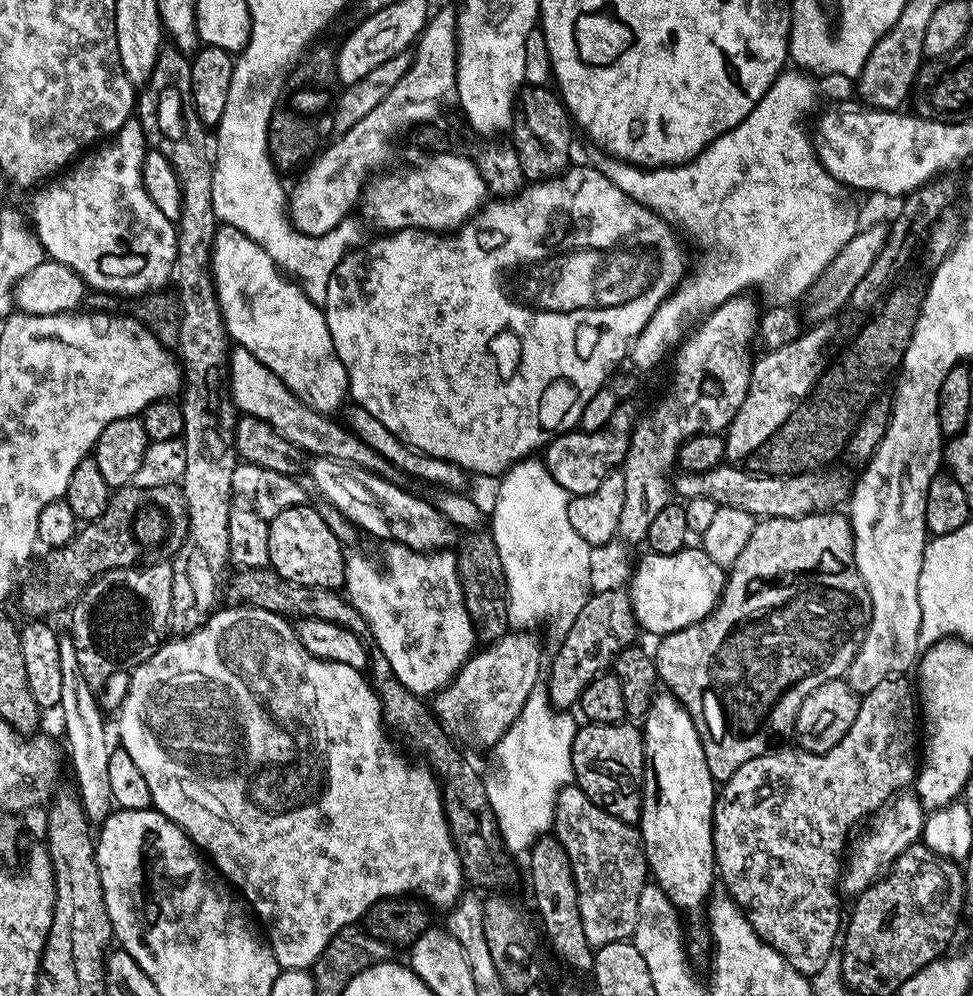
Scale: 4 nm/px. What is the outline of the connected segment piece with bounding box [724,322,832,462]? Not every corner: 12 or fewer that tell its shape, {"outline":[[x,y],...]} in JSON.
{"outline":[[828,322],[753,363],[724,434],[740,462],[808,397],[822,372]]}

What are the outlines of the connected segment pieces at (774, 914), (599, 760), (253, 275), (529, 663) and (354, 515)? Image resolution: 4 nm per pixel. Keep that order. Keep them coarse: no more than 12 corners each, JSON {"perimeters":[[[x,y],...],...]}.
{"perimeters":[[[863,693],[825,752],[746,762],[716,866],[807,978],[842,932],[848,831],[915,781],[918,700]],[[581,723],[572,774],[595,804],[636,826],[644,734]],[[237,228],[211,269],[233,345],[315,412],[349,395],[324,309]],[[512,630],[433,695],[445,725],[499,744],[539,685],[542,644]],[[315,457],[311,487],[361,533],[416,552],[458,535],[387,475]]]}

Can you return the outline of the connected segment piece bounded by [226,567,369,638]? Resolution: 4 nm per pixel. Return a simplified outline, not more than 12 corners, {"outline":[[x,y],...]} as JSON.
{"outline":[[271,567],[241,568],[226,596],[285,618],[334,622],[361,638],[368,624],[347,596],[302,586]]}

